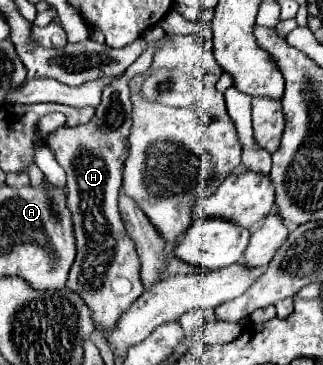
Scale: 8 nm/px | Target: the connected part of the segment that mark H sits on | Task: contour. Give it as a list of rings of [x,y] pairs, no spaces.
[[[162,38],[152,42],[144,56],[140,56],[140,60],[136,60],[134,66],[116,80],[116,84],[104,88],[102,102],[90,122],[80,126],[60,126],[48,134],[48,146],[66,172],[68,206],[72,210],[78,248],[66,288],[76,292],[88,304],[94,326],[104,334],[114,330],[124,310],[128,310],[144,292],[138,278],[138,256],[118,214],[118,190],[122,184],[122,164],[128,156],[128,136],[132,128],[128,80],[152,64],[152,56],[160,42]]]

